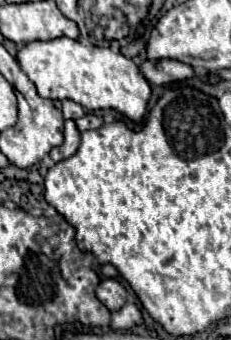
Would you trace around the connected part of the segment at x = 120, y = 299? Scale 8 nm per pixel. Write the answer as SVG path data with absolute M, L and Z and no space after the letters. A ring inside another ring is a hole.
M106 278L96 286L96 298L108 310L118 310L126 304L126 288L116 278Z

